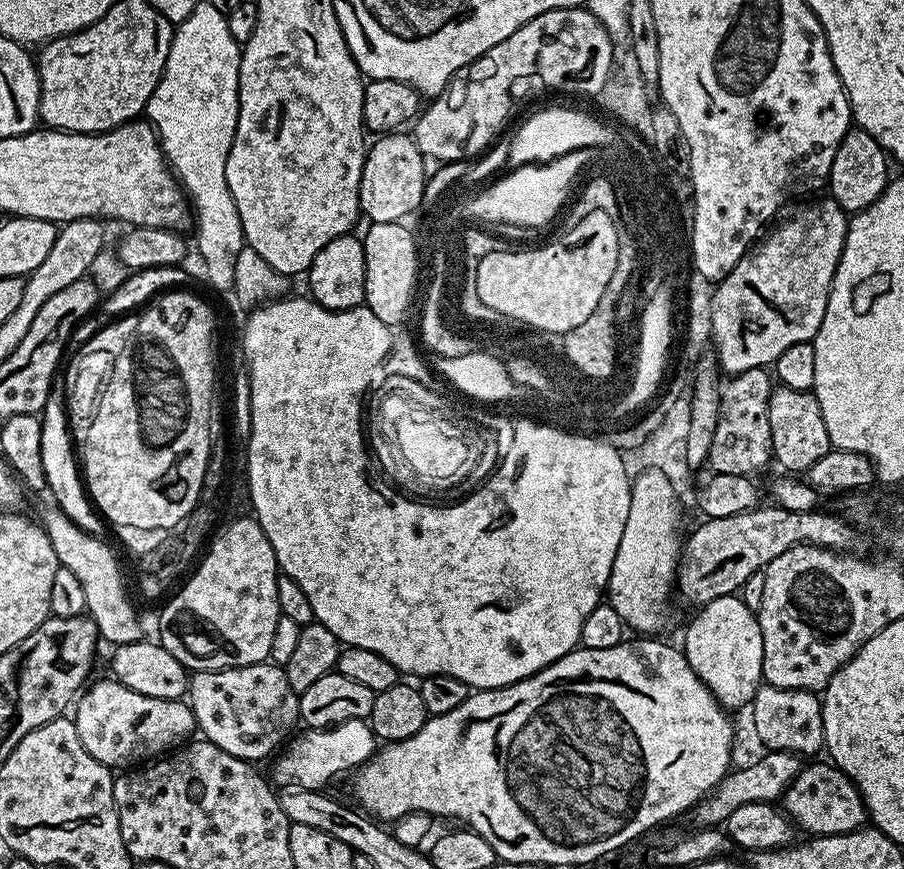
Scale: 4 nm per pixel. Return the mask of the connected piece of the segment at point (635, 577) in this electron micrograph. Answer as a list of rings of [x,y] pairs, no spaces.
[[[641,471],[640,477],[632,480],[632,497],[630,498],[630,514],[626,518],[626,530],[622,530],[622,542],[618,546],[618,554],[614,558],[614,566],[610,570],[610,578],[608,579],[608,587],[606,589],[606,600],[614,606],[614,610],[618,610],[618,618],[622,618],[622,622],[636,634],[660,634],[660,631],[668,624],[668,599],[674,596],[674,585],[678,580],[678,569],[680,567],[680,557],[682,555],[682,536],[680,540],[680,514],[681,509],[678,507],[674,490],[671,488],[670,482],[666,476],[656,471]]]

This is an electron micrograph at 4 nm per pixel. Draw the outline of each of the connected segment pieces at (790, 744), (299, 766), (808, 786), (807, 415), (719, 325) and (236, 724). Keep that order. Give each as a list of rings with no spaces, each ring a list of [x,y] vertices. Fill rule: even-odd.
[[[761,683],[752,699],[751,712],[752,728],[769,752],[794,752],[801,758],[807,758],[824,748],[822,700],[815,692]]]
[[[351,719],[336,728],[305,729],[304,733],[291,737],[285,748],[273,759],[271,781],[275,787],[323,789],[340,772],[359,768],[378,748],[378,741],[372,727],[365,720]]]
[[[831,762],[801,767],[799,778],[783,794],[782,808],[797,829],[805,828],[812,836],[846,834],[866,824],[866,809],[858,786]]]
[[[776,386],[772,389],[772,455],[775,463],[780,463],[784,467],[783,471],[788,474],[804,474],[807,473],[810,466],[814,466],[814,462],[818,462],[818,458],[822,458],[822,454],[826,454],[828,449],[832,447],[830,442],[830,434],[826,434],[826,422],[822,418],[822,406],[818,406],[818,398],[815,391],[809,390],[803,392],[802,390],[790,390],[783,386]]]
[[[824,198],[817,204],[804,204],[789,220],[782,221],[772,233],[769,231],[759,243],[749,248],[734,266],[734,270],[730,270],[730,274],[717,283],[713,296],[710,340],[714,348],[716,344],[715,355],[719,367],[725,373],[768,368],[775,365],[782,350],[791,344],[807,344],[816,339],[826,314],[832,279],[842,258],[848,222],[849,217],[830,198]]]
[[[271,662],[227,668],[221,672],[192,672],[186,701],[193,710],[196,727],[203,739],[226,750],[226,754],[234,754],[234,758],[249,762],[264,760],[269,755],[268,760],[289,739],[292,728],[300,720],[299,693],[290,686],[283,667]]]

